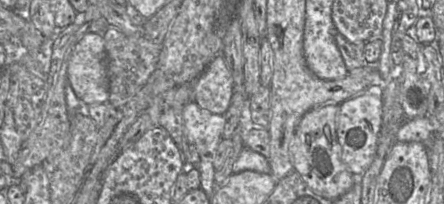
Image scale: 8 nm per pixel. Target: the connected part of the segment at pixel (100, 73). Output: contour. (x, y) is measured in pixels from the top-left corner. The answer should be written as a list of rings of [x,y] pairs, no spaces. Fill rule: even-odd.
[[[87,33],[74,46],[67,68],[67,80],[83,103],[107,103],[110,93],[106,68],[102,34]]]

